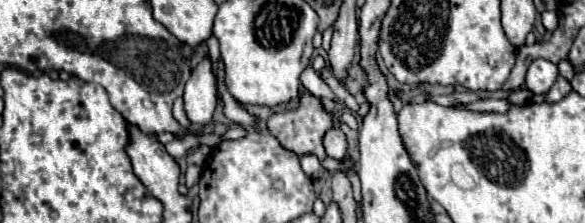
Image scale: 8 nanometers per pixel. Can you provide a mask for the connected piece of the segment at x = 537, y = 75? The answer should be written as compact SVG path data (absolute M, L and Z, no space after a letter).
M535 59L527 69L525 87L535 95L545 95L551 89L551 85L557 81L557 77L559 77L559 71L555 63L547 59Z

